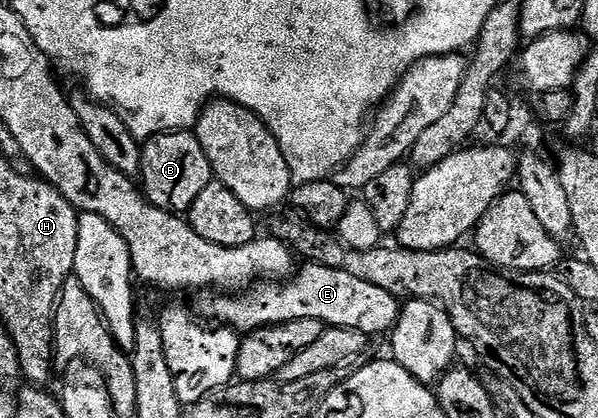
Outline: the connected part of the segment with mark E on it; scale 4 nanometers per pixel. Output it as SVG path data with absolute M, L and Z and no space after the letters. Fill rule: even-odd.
M305 262L304 268L297 270L287 281L260 281L243 293L217 293L212 289L199 292L194 311L201 320L215 321L231 327L237 333L257 331L275 323L294 321L302 317L321 319L328 327L358 329L370 337L391 332L400 317L401 300L395 299L386 289L370 285L342 273L342 269L330 269L326 265ZM204 318L204 319L203 319ZM216 319L216 320L208 320Z

